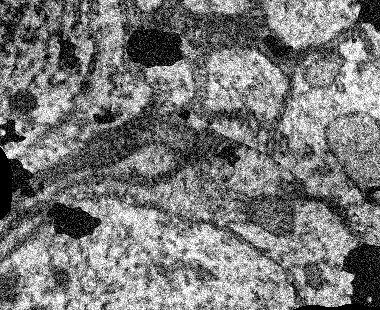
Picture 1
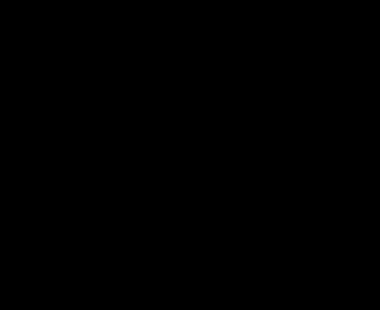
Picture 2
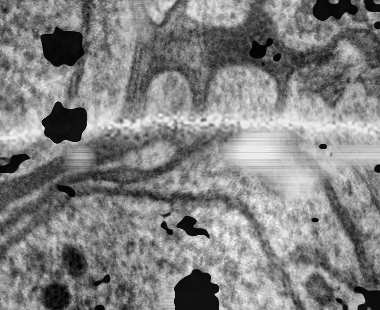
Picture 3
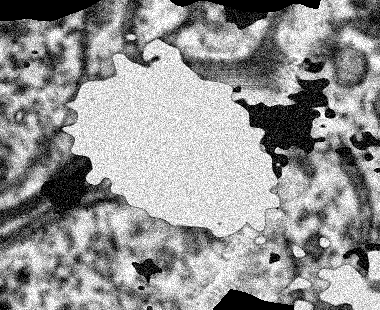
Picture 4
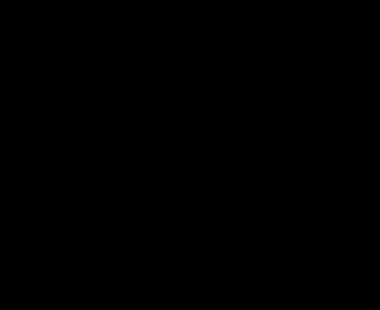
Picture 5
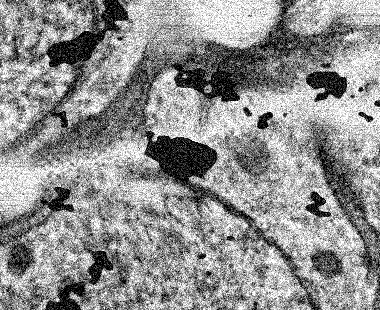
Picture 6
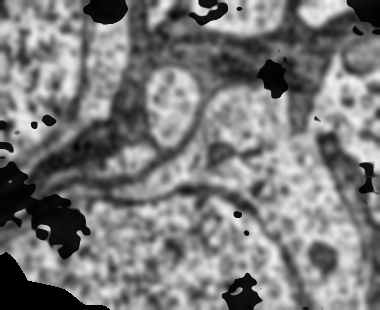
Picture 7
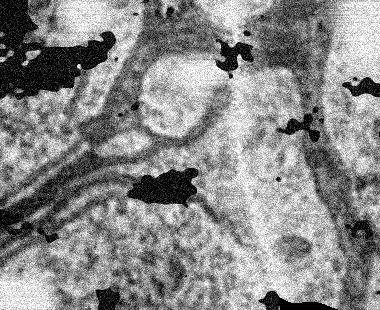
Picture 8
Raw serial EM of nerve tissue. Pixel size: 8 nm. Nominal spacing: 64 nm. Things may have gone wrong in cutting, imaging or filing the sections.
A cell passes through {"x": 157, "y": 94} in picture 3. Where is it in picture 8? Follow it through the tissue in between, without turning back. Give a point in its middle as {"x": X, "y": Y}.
{"x": 173, "y": 88}

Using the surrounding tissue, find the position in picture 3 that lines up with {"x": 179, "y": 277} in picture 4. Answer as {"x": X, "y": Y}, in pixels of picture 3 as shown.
{"x": 190, "y": 244}

